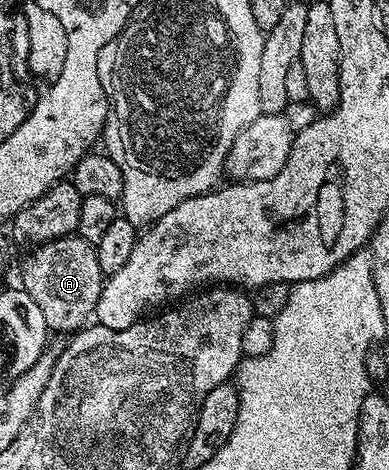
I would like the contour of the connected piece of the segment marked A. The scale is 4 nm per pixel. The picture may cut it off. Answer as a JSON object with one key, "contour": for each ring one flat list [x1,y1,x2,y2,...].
{"contour":[[79,235,64,236,32,249,21,268,20,287,24,288,43,314,50,333,72,334,94,319,103,277,94,245]]}

